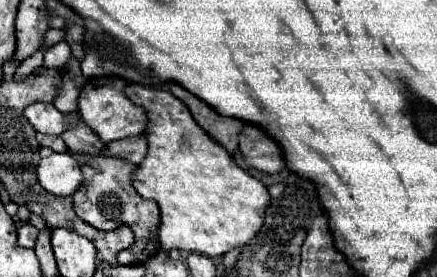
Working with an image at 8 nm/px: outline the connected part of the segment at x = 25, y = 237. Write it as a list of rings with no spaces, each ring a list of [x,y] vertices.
[[[31,223],[19,225],[17,233],[19,233],[19,245],[21,245],[21,247],[27,247],[27,249],[33,249],[33,247],[35,247],[35,241],[37,241],[39,231],[37,231]]]

